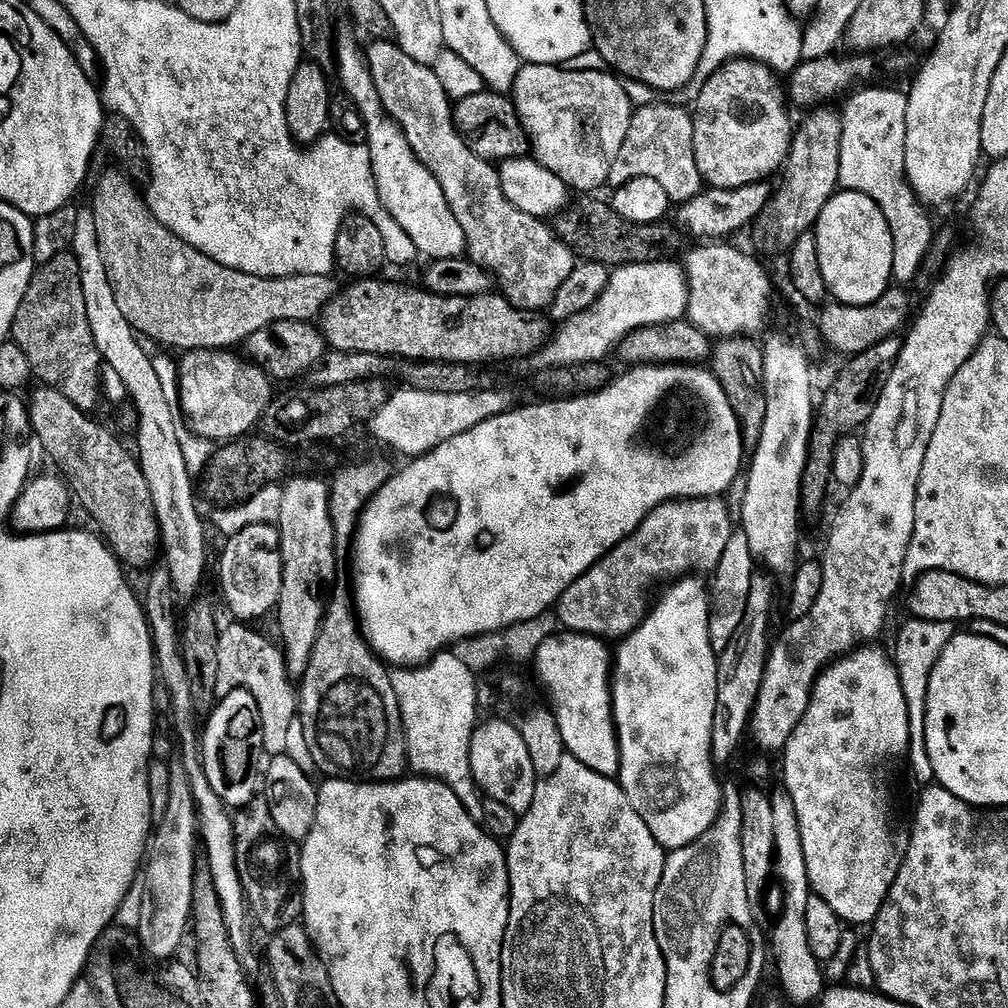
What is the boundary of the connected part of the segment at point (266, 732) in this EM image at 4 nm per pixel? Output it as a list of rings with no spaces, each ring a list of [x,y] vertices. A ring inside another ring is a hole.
[[[240,624],[228,625],[221,631],[219,640],[219,678],[216,683],[216,694],[219,699],[228,696],[235,688],[250,691],[256,700],[261,718],[261,734],[263,735],[263,753],[267,757],[283,756],[289,751],[289,734],[293,731],[296,718],[296,696],[294,686],[288,675],[283,651],[272,646],[262,635],[252,632],[250,628]],[[228,666],[243,666],[242,670],[231,674]]]

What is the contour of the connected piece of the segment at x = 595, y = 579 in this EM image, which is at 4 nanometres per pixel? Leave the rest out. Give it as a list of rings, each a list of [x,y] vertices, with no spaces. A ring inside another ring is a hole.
[[[709,498],[657,506],[636,531],[560,596],[556,606],[559,625],[573,635],[619,641],[642,621],[646,612],[644,595],[651,590],[652,580],[675,582],[693,574],[704,574],[700,572],[715,573],[726,542],[730,542],[734,534],[734,516],[728,513],[724,502],[720,498]]]

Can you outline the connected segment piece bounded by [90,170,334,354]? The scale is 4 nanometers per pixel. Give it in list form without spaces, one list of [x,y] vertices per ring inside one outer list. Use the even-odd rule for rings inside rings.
[[[123,171],[108,172],[96,184],[96,193],[92,196],[90,210],[94,214],[94,226],[98,234],[98,250],[102,252],[102,262],[106,268],[106,278],[110,282],[110,290],[114,292],[114,302],[118,302],[118,310],[122,310],[122,318],[130,322],[133,332],[141,337],[149,336],[168,348],[181,348],[181,353],[211,352],[213,350],[232,350],[230,348],[243,345],[254,334],[258,334],[267,328],[273,328],[278,324],[308,324],[315,321],[323,313],[333,299],[334,291],[328,285],[329,281],[322,276],[291,276],[285,280],[260,280],[257,276],[242,276],[239,272],[229,272],[221,264],[215,264],[206,256],[197,255],[196,264],[192,261],[193,253],[185,245],[181,244],[167,228],[163,228],[152,216],[145,197],[136,193],[136,188],[123,176]]]

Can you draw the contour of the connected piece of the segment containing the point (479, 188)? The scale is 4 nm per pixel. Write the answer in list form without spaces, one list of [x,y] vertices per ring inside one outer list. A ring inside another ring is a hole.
[[[372,42],[367,46],[369,47],[366,48],[368,70],[378,92],[380,105],[384,108],[387,119],[392,120],[404,133],[405,141],[412,148],[417,159],[438,182],[452,216],[462,226],[464,237],[468,239],[467,251],[471,259],[494,277],[499,291],[513,308],[519,308],[525,314],[533,314],[532,312],[538,311],[539,308],[547,309],[562,286],[562,282],[566,282],[570,274],[576,271],[577,253],[566,247],[551,227],[522,215],[504,197],[499,171],[491,163],[479,160],[456,131],[456,124],[452,120],[453,105],[435,71],[411,60],[395,43]]]

